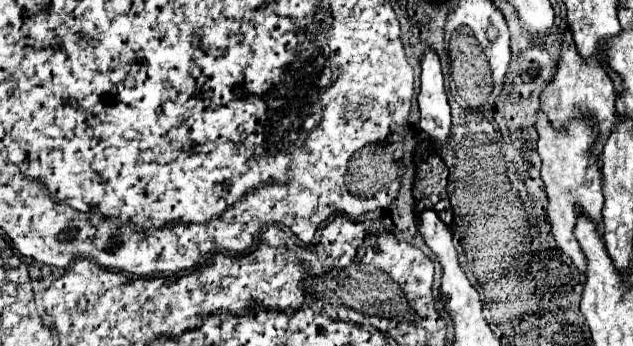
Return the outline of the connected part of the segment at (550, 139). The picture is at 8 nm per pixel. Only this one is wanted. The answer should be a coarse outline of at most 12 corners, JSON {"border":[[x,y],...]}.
{"border":[[539,111],[541,179],[557,247],[581,275],[579,217],[601,223],[595,127],[555,131]]}

